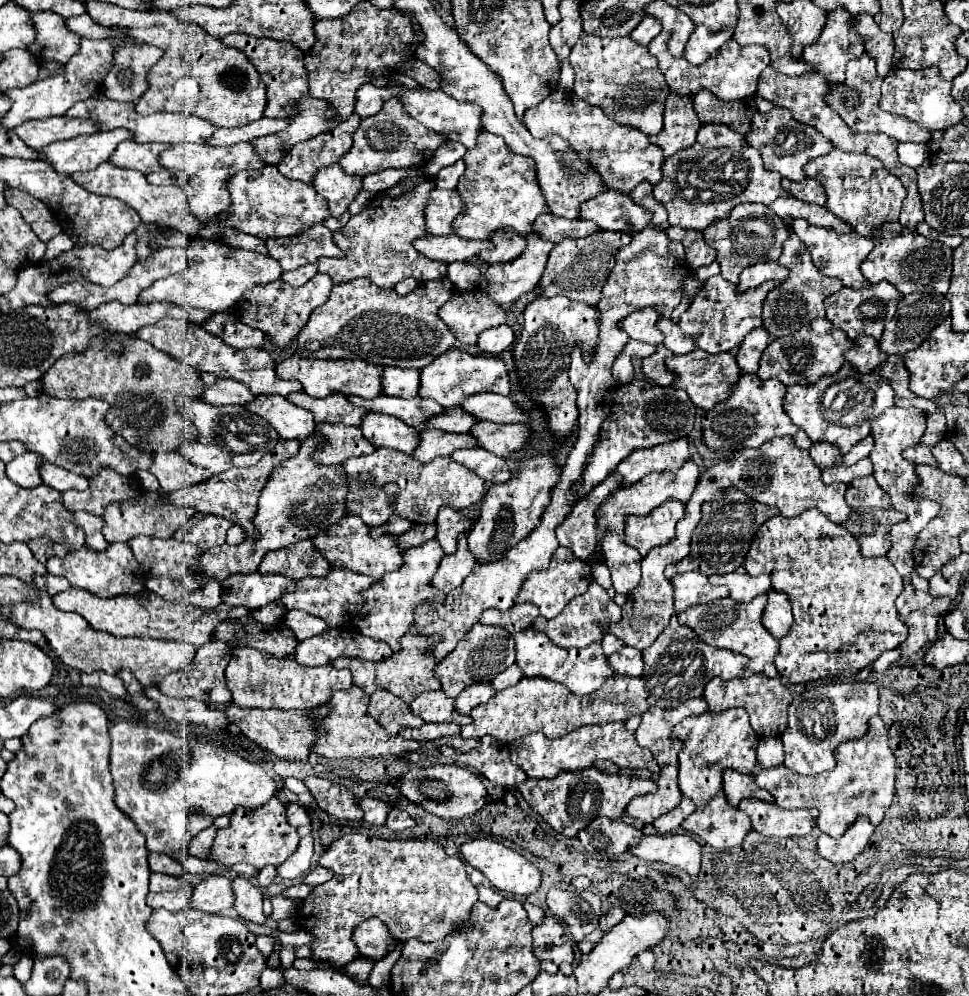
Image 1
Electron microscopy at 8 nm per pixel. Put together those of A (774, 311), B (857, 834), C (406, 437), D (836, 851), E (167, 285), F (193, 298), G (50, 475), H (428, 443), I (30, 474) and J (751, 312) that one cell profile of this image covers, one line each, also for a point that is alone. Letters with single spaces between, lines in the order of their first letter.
A
B D
C
E F
G
H
I
J

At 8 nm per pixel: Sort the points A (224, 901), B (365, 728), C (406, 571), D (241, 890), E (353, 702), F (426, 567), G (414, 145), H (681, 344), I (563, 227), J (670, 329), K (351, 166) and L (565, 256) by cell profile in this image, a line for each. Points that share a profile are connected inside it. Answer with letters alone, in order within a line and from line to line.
A
B E
C F
D
G K
H J
I
L

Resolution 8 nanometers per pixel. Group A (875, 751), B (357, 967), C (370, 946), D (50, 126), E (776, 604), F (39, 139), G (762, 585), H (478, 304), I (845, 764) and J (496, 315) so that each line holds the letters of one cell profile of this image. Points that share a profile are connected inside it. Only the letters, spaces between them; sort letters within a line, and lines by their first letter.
A I
B
C
D F
E
G
H J

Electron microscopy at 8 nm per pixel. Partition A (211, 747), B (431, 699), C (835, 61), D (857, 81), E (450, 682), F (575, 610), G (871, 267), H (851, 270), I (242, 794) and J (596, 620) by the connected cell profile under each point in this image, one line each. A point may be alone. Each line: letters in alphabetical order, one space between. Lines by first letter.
A I
B
C
D
E
F J
G
H

